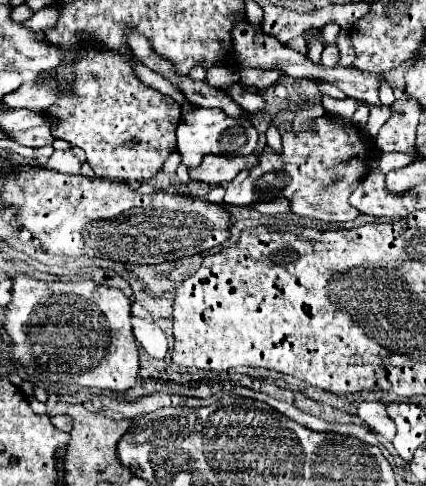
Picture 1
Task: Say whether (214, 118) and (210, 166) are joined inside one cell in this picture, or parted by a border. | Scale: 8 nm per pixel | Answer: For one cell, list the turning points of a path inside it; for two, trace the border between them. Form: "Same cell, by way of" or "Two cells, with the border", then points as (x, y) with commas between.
Two cells, with the border (188, 168), (195, 168), (202, 161), (202, 158), (204, 156), (207, 156), (208, 154), (212, 154), (214, 156), (247, 156), (252, 155), (256, 150)

